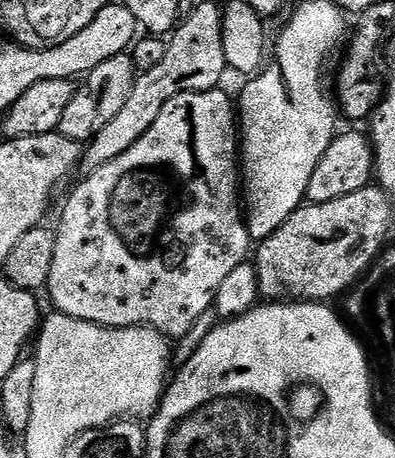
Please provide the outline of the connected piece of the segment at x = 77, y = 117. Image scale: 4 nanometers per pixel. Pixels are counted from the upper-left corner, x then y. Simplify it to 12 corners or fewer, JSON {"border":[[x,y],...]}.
{"border":[[130,54],[82,76],[59,134],[90,143],[133,93]]}

